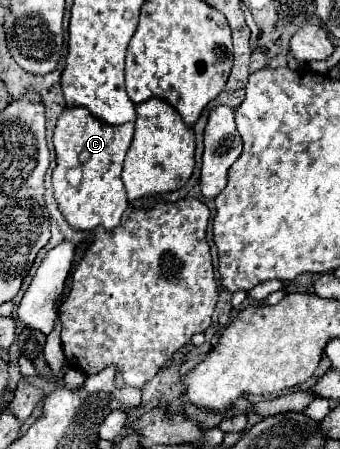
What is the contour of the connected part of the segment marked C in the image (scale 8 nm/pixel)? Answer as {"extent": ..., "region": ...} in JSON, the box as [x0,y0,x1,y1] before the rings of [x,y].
{"extent":[52,107,134,231],"region":[[[66,107],[54,131],[56,169],[52,173],[54,199],[60,213],[74,231],[92,231],[102,225],[112,231],[128,207],[126,191],[120,179],[126,151],[134,137],[134,123],[106,125],[92,117],[86,107]]]}

